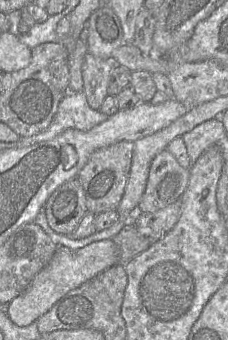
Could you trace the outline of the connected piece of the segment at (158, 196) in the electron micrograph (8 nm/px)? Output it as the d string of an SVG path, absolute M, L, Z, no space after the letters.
M165 149L153 159L143 196L138 208L153 213L180 201L188 187L190 170L183 168Z

